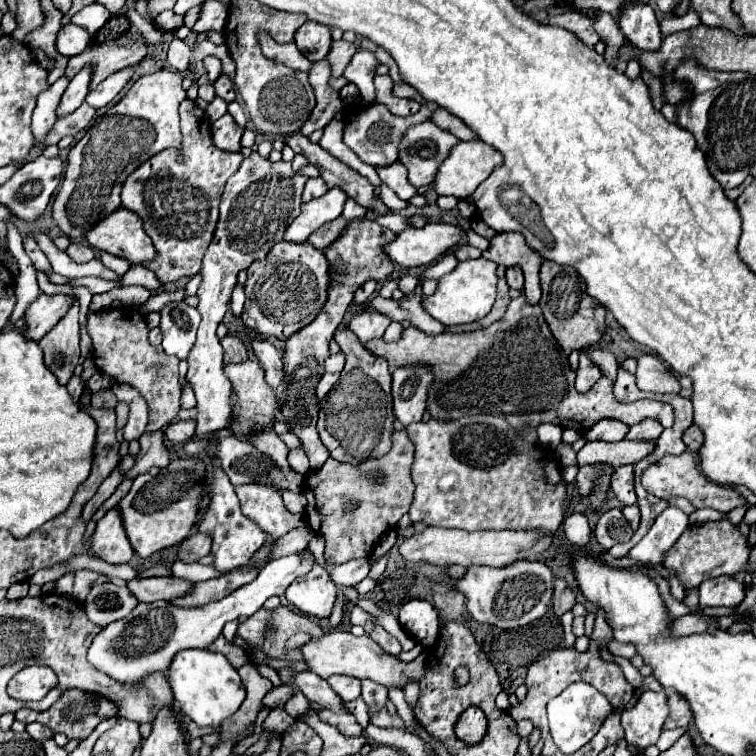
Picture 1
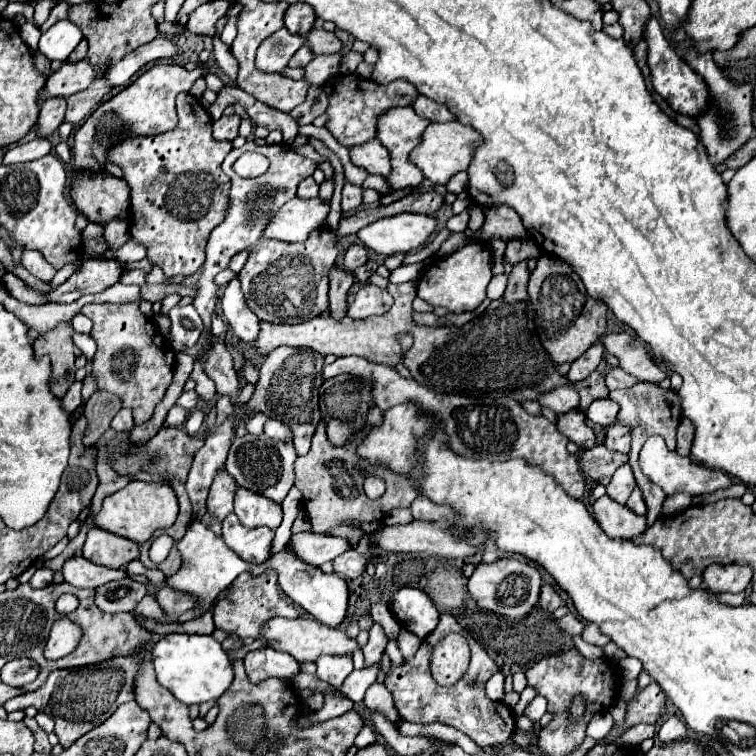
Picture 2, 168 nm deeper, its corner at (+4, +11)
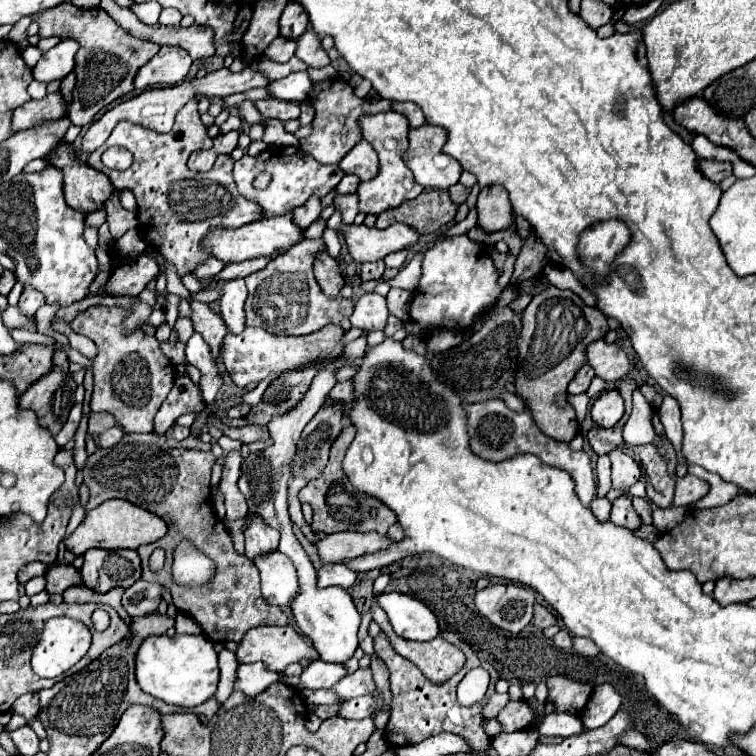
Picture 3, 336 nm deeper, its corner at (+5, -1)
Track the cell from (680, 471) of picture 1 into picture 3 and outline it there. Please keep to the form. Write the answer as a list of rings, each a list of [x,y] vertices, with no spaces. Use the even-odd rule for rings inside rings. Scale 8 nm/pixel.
[[[687,474],[677,480],[675,484],[675,498],[673,506],[691,506],[701,500],[709,492],[709,484],[693,474]]]

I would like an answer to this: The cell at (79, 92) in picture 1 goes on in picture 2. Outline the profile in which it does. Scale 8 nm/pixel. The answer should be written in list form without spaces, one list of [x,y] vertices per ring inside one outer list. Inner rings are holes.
[[[48,98],[40,106],[40,116],[38,116],[40,136],[44,138],[50,136],[62,124],[64,112],[66,112],[66,98]]]

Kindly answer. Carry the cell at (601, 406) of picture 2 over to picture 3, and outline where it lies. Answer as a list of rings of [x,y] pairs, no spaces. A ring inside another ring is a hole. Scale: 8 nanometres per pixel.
[[[617,390],[601,392],[599,398],[591,406],[591,418],[601,428],[615,426],[621,420],[623,412],[625,412],[625,404],[623,404],[623,398]]]

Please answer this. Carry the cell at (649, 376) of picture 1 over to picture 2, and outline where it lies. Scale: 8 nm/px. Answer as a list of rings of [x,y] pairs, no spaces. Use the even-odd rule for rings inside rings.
[[[628,332],[620,334],[606,334],[604,336],[604,348],[608,354],[614,354],[620,358],[620,368],[634,378],[642,382],[654,382],[660,384],[666,378],[666,372],[656,366],[656,362],[650,358],[646,346],[630,336]]]

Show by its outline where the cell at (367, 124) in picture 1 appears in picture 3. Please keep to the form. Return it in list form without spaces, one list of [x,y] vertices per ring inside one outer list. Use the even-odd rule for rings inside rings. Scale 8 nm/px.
[[[339,78],[315,82],[307,102],[315,108],[315,120],[311,134],[299,140],[299,148],[311,154],[319,164],[339,164],[339,160],[361,140],[361,132],[357,128],[357,120],[361,114],[377,114],[383,110],[391,110],[389,100],[373,102],[367,98],[357,98],[353,94],[353,88]]]

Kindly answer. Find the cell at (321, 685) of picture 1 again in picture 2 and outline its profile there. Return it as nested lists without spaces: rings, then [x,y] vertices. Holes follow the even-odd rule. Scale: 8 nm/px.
[[[264,648],[264,650],[252,650],[246,654],[244,658],[244,666],[246,672],[250,676],[250,680],[262,682],[266,678],[294,678],[296,674],[300,674],[300,662],[280,650],[274,648]]]

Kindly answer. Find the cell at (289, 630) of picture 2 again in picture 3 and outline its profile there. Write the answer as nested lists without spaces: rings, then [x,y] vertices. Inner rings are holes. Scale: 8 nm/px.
[[[257,626],[239,642],[235,656],[239,662],[263,662],[271,672],[283,672],[287,664],[301,658],[317,660],[313,646],[291,626]]]

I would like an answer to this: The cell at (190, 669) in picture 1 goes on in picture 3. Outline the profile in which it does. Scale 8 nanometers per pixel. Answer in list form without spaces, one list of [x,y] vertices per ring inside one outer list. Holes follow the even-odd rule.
[[[203,634],[147,636],[135,656],[135,676],[143,692],[179,706],[199,706],[215,694],[219,684],[217,652]]]

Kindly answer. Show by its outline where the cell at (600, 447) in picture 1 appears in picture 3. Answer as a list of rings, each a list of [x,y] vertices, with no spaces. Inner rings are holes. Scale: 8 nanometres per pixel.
[[[555,286],[545,288],[533,296],[531,304],[523,312],[523,328],[517,344],[517,372],[515,394],[523,400],[531,412],[537,428],[561,442],[571,442],[579,432],[573,406],[567,402],[567,384],[577,370],[587,362],[585,348],[589,342],[603,338],[607,332],[607,318],[599,308],[589,308],[571,290],[559,290]]]

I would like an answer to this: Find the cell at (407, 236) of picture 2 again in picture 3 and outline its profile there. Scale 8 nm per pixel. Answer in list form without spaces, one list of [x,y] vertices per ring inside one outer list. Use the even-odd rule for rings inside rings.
[[[337,210],[327,220],[327,228],[343,232],[345,244],[349,248],[349,254],[357,264],[383,260],[391,252],[415,246],[417,240],[419,240],[419,234],[413,232],[405,224],[391,224],[385,230],[367,228],[365,224],[361,224],[361,226],[349,224],[347,226],[347,224],[343,224],[341,212],[337,212]]]

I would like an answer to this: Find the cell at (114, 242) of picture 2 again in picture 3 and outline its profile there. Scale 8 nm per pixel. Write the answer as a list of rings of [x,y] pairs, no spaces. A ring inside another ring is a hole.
[[[113,190],[113,194],[105,200],[105,210],[107,210],[107,224],[111,228],[113,238],[121,238],[131,226],[137,226],[137,218],[133,212],[127,212],[121,206],[119,200],[121,190]]]

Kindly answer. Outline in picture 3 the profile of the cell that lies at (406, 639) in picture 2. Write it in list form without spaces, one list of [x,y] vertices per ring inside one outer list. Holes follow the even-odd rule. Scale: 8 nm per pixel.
[[[377,600],[371,604],[371,616],[387,632],[395,652],[419,666],[424,676],[433,683],[442,684],[449,676],[457,674],[463,668],[465,654],[459,648],[453,648],[441,636],[431,642],[409,642],[405,638],[399,638],[393,632],[385,610],[377,604]]]

